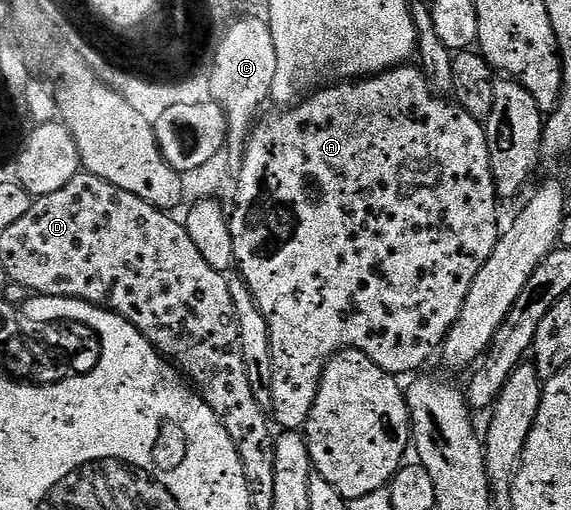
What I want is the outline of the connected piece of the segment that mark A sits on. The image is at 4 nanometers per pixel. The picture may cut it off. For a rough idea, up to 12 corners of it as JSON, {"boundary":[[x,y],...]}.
{"boundary":[[418,66],[251,129],[229,222],[270,414],[396,377],[501,222],[486,126]]}

